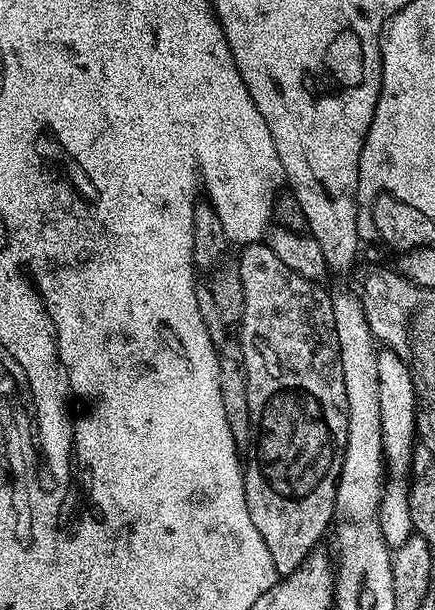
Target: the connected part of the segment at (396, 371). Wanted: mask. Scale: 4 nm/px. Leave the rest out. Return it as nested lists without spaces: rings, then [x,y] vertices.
[[[388,349],[378,350],[379,361],[379,413],[381,414],[381,436],[383,437],[384,460],[390,478],[384,484],[381,492],[381,528],[383,537],[394,548],[403,545],[409,535],[414,534],[415,528],[409,512],[409,488],[406,480],[401,480],[405,474],[408,476],[409,462],[413,459],[413,434],[417,431],[417,411],[419,415],[419,400],[417,391],[411,381],[411,373],[394,351]]]

